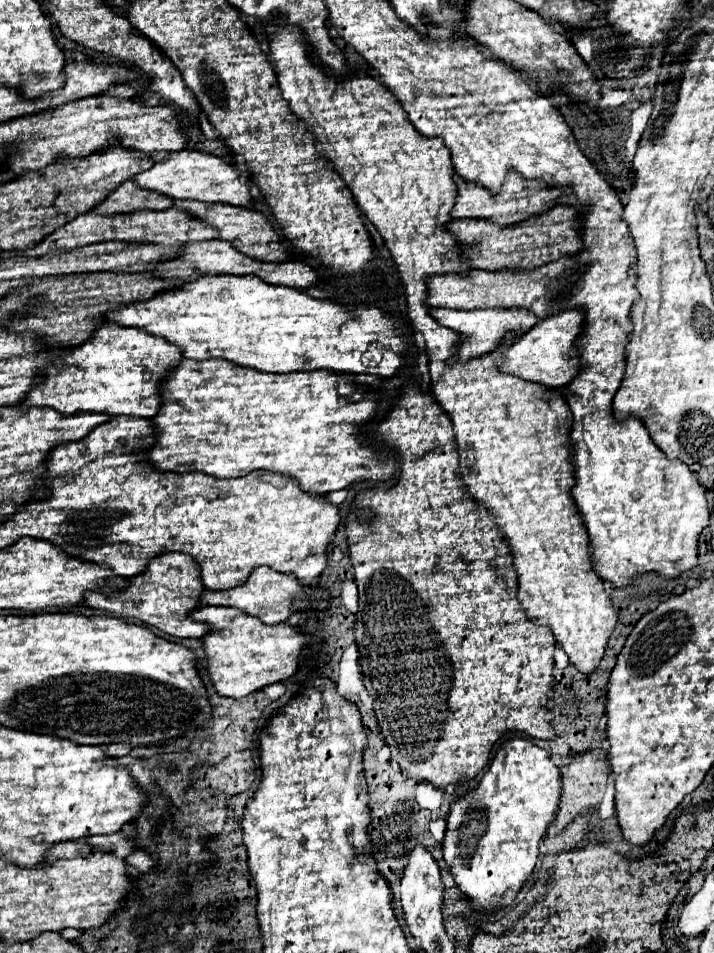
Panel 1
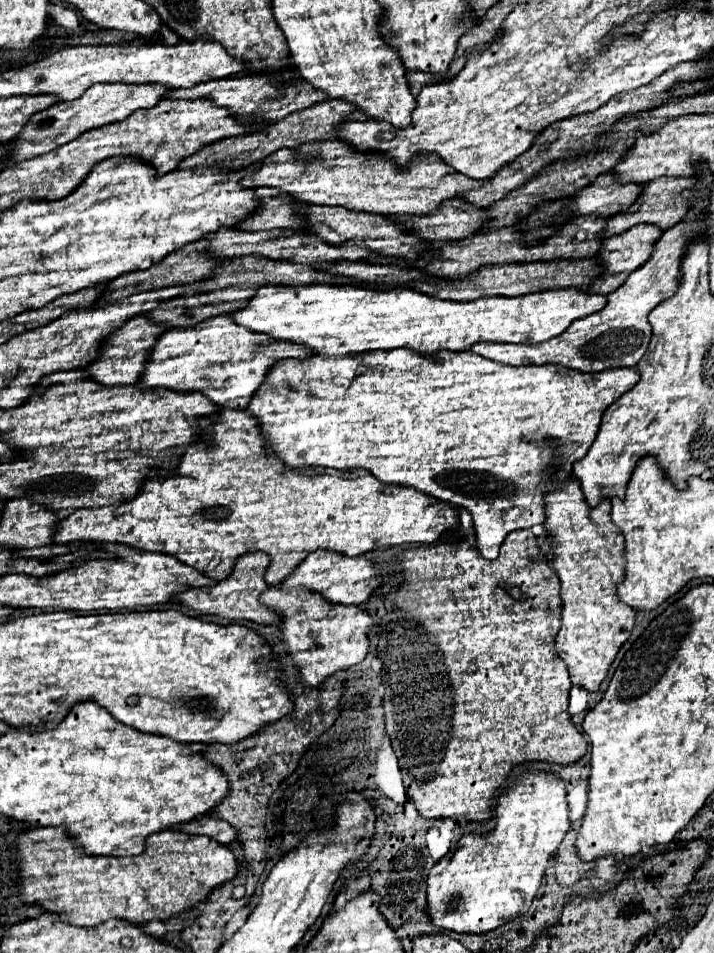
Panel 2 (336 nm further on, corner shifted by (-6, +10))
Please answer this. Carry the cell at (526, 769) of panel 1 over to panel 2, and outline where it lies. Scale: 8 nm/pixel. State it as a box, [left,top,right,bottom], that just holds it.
[426,770,570,934]

